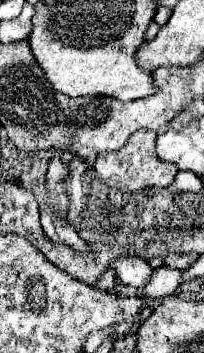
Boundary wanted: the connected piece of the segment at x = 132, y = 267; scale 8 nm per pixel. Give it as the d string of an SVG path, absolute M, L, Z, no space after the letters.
M113 256L109 260L109 268L115 272L121 284L135 288L143 286L153 274L153 268L145 260L133 256Z

